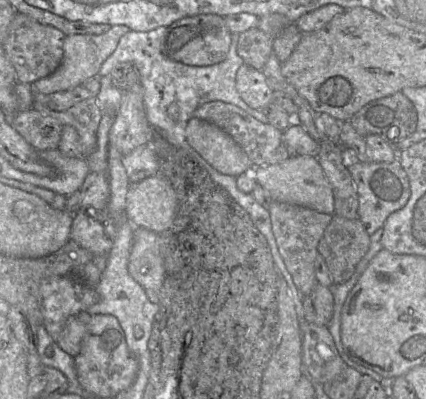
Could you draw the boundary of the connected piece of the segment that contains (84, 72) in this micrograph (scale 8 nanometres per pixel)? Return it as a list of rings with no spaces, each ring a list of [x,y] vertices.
[[[125,25],[111,26],[103,34],[74,34],[65,35],[63,43],[63,59],[59,67],[49,76],[34,81],[31,84],[35,92],[49,94],[60,91],[70,90],[83,81],[97,76],[103,62],[115,50],[119,39],[131,29]]]

